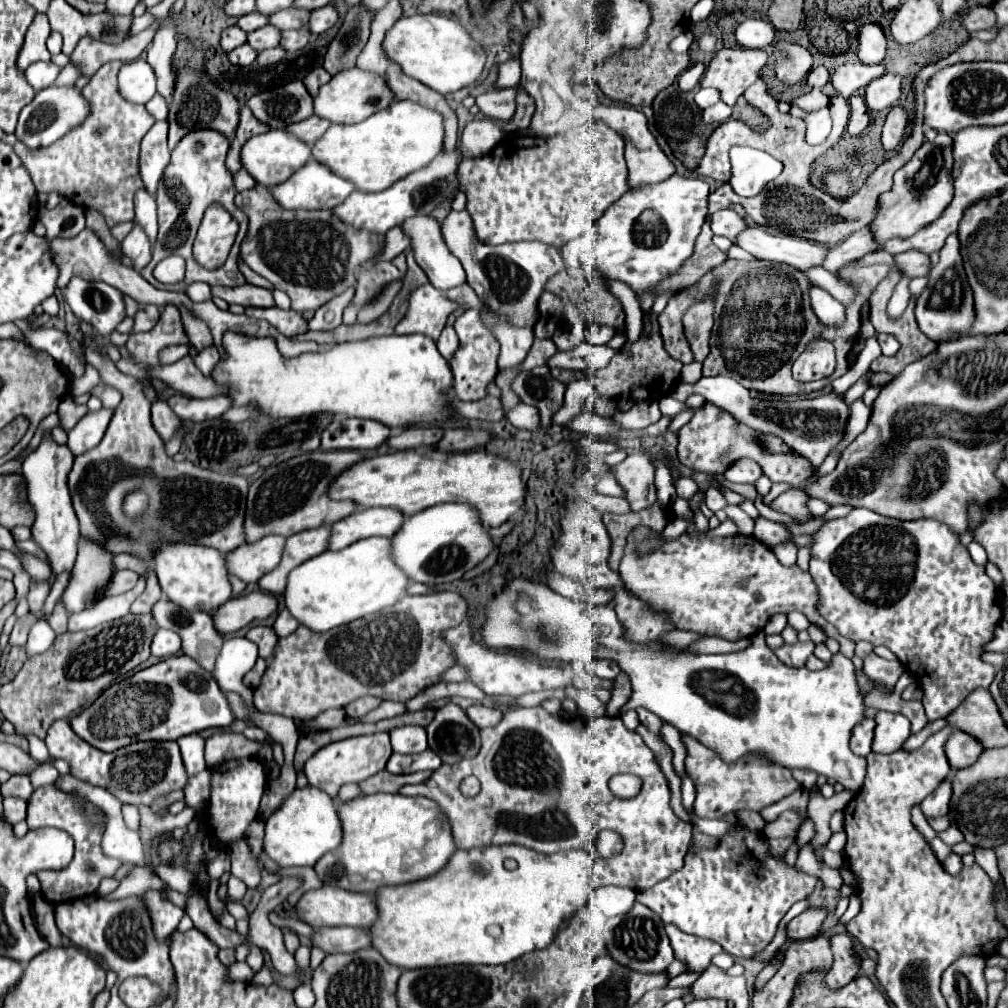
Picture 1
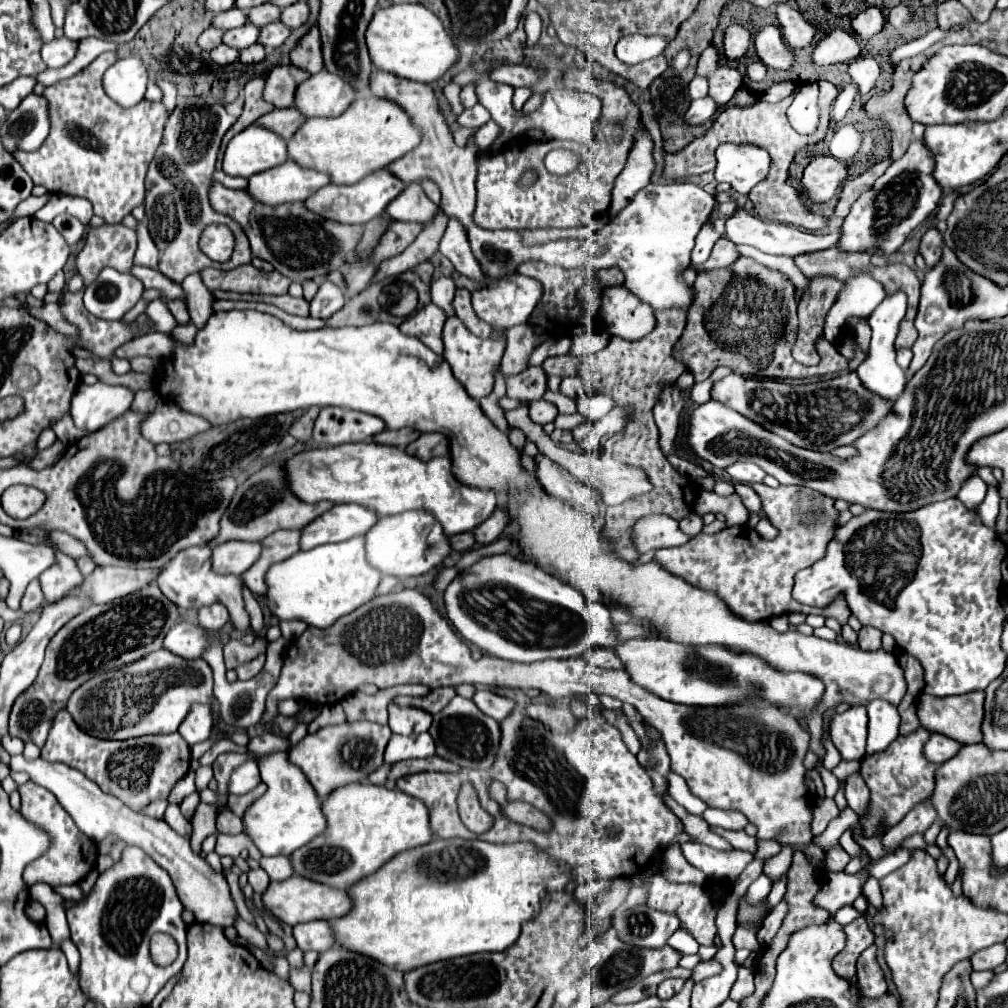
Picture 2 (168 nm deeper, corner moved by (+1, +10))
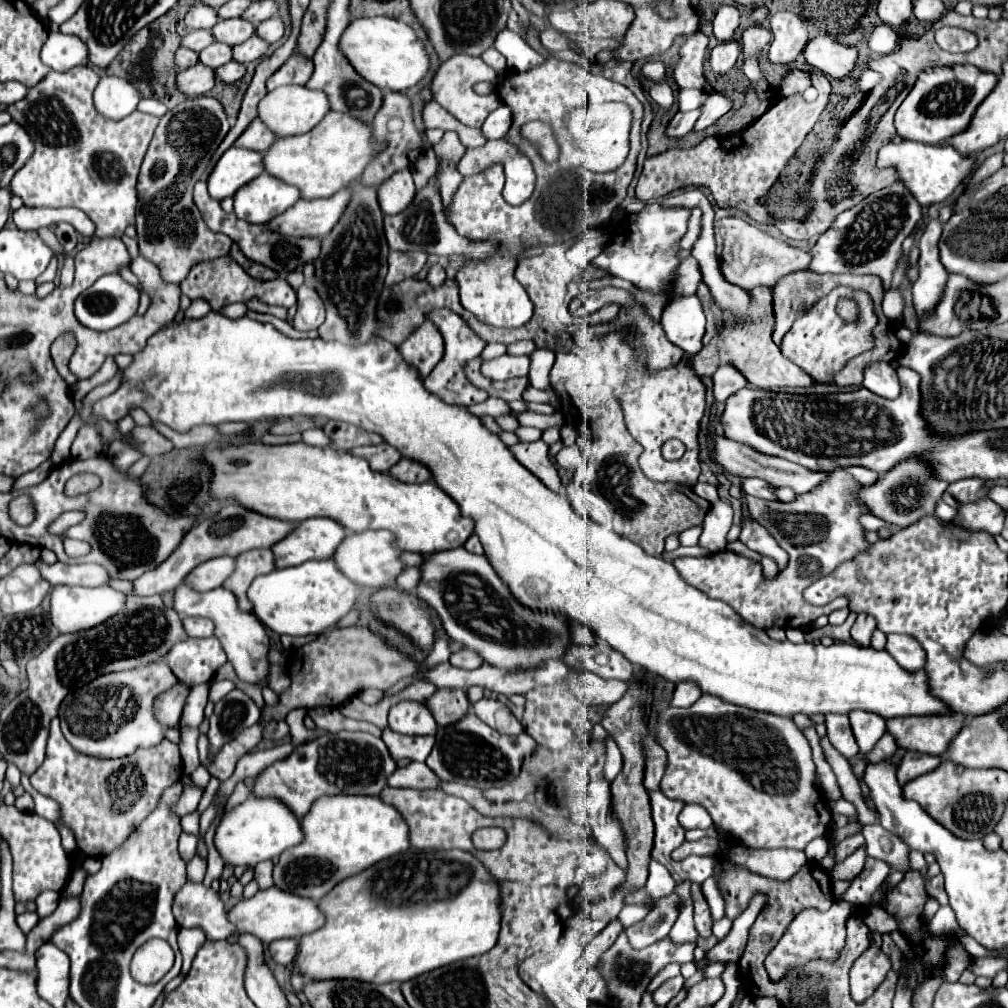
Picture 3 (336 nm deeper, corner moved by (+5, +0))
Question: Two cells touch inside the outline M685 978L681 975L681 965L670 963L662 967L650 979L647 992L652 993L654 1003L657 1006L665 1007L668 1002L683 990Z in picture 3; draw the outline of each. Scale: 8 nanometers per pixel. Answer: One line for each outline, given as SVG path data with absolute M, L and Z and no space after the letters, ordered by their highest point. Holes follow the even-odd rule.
M677 963L667 964L662 967L659 972L652 977L652 979L650 979L650 983L648 983L647 986L647 992L654 992L654 990L660 987L660 985L666 982L666 980L679 975L681 975L681 965Z
M682 975L674 976L662 983L660 987L656 988L652 993L654 1003L657 1006L665 1007L668 1005L668 1002L683 990L685 978Z

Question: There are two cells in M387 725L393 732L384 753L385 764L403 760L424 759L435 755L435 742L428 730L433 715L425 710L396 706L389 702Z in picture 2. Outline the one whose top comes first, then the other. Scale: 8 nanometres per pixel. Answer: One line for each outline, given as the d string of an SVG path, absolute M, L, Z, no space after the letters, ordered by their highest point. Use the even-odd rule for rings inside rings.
M389 702L387 711L389 715L387 725L390 725L394 734L410 736L428 733L432 725L433 715L419 708L401 707Z
M392 733L384 753L385 764L395 764L403 760L424 759L435 755L435 742L430 733L401 736Z

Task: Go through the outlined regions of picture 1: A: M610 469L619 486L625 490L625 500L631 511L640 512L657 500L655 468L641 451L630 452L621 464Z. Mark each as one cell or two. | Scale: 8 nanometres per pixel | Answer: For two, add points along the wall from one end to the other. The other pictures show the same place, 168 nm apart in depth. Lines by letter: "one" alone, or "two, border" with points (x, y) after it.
A: one

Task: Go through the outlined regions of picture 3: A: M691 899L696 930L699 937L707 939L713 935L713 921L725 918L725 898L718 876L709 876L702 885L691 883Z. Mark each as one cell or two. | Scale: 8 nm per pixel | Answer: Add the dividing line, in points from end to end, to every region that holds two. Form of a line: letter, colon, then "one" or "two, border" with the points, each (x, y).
A: two, border (701, 885), (703, 896), (709, 907), (710, 917), (713, 920)

